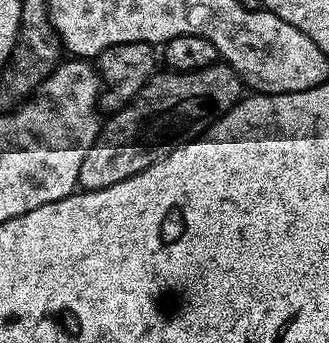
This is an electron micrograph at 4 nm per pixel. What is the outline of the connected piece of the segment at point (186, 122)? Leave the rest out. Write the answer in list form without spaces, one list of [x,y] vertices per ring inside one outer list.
[[[223,62],[192,72],[157,71],[138,95],[103,121],[100,135],[90,146],[86,162],[82,162],[79,187],[93,192],[146,170],[155,160],[161,160],[185,140],[201,135],[229,112],[241,99],[240,88],[239,74]]]

